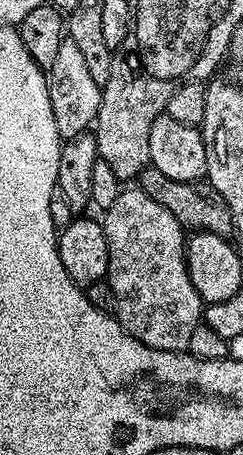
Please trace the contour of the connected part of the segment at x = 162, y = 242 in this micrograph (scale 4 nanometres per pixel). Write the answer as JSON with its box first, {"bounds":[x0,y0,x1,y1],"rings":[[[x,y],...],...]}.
{"bounds":[102,186,206,352],"rings":[[[139,186],[121,190],[118,201],[103,212],[102,222],[110,253],[106,282],[114,293],[118,320],[142,345],[163,351],[187,352],[194,329],[201,326],[206,306],[190,282],[184,245],[185,228],[158,201],[146,197]]]}

